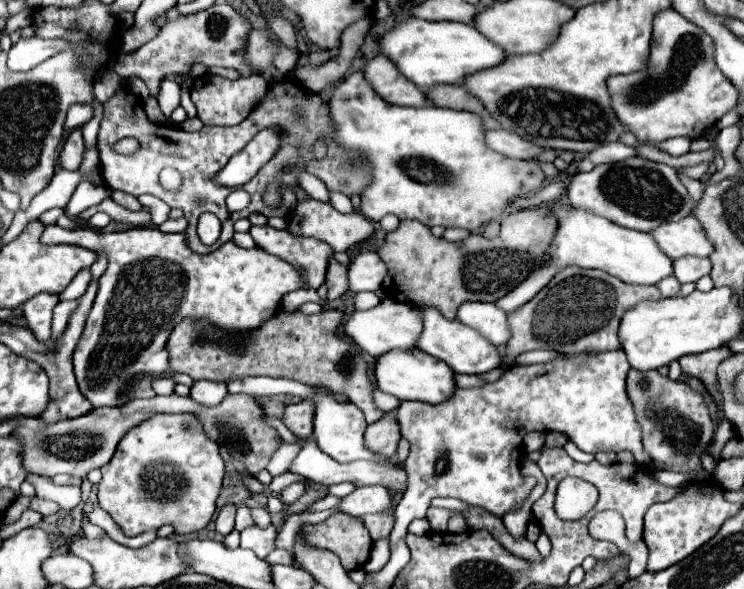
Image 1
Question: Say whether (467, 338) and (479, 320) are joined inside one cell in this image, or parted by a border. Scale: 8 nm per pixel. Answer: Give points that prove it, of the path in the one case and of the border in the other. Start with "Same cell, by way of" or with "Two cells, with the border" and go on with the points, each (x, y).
Two cells, with the border (457, 319), (462, 324), (480, 331), (480, 334), (491, 340), (492, 344), (502, 348)

